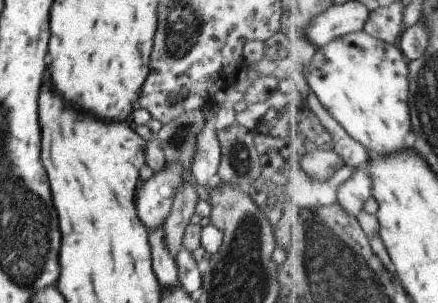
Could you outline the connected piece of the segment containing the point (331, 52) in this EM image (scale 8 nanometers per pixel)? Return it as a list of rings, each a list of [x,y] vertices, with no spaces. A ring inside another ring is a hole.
[[[364,30],[347,34],[312,51],[306,75],[324,106],[356,140],[369,148],[372,158],[389,157],[390,153],[401,153],[410,148],[415,137],[409,63],[399,44],[390,44]]]

